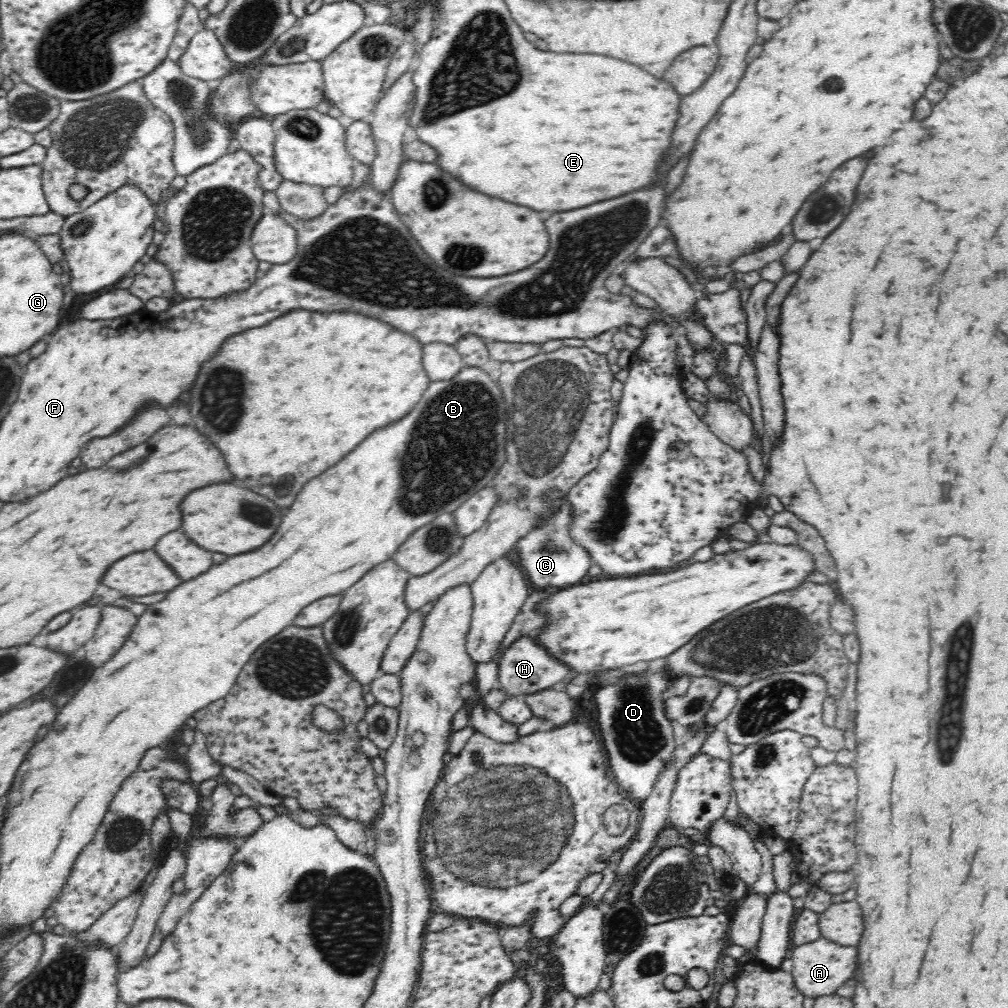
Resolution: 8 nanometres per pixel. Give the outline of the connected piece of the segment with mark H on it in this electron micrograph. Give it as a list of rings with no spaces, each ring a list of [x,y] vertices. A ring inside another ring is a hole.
[[[537,633],[526,634],[514,640],[502,653],[497,667],[501,688],[512,697],[523,697],[541,690],[552,689],[552,686],[562,682],[572,672],[568,666],[554,660],[554,656],[546,652],[546,647],[537,642]]]

